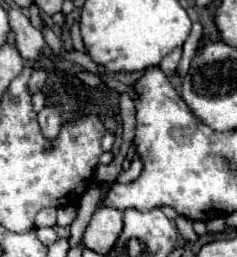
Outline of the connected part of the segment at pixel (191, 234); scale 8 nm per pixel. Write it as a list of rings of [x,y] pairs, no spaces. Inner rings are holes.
[[[179,215],[176,220],[176,225],[180,235],[186,241],[196,241],[198,236],[193,229],[193,221]]]

